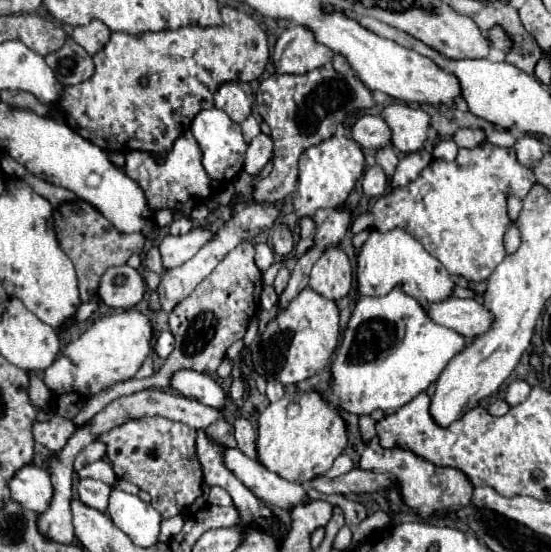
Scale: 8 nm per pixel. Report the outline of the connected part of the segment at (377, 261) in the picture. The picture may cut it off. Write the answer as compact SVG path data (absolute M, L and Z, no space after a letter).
M376 229L370 231L370 237L362 245L360 257L356 261L356 279L360 295L388 295L396 285L402 285L406 293L416 297L422 305L440 303L452 297L454 279L444 269L444 265L432 257L420 241L408 235L402 229L394 229L388 233L380 233Z

